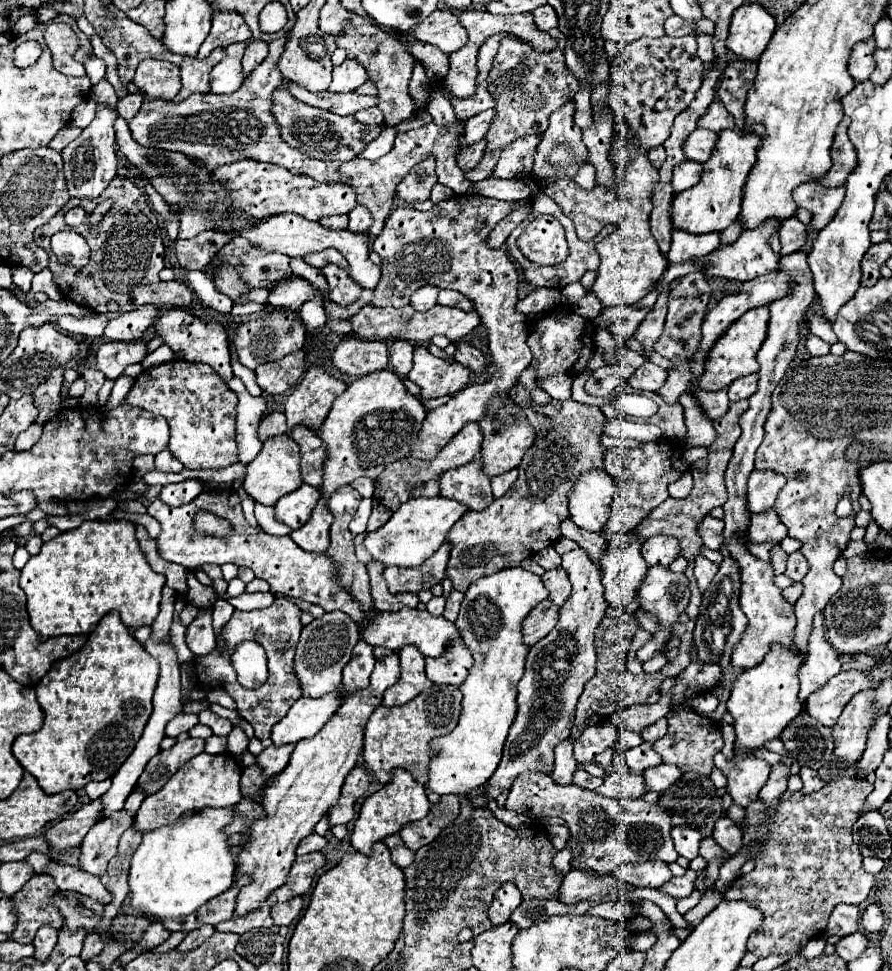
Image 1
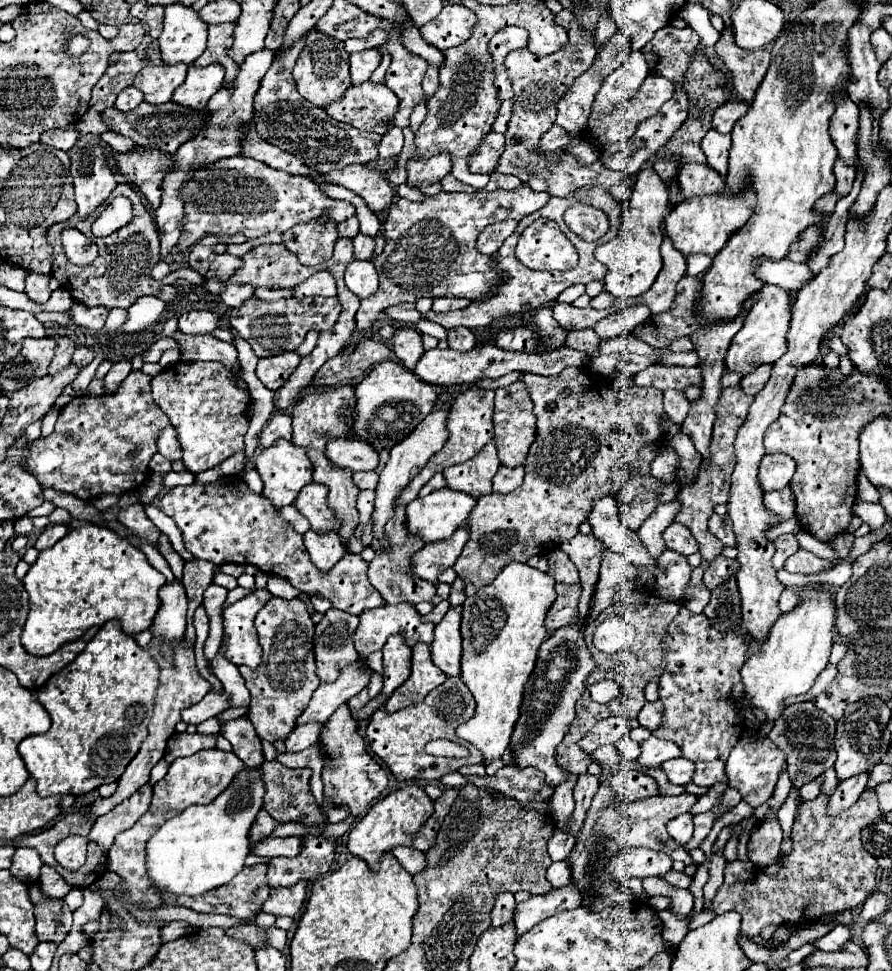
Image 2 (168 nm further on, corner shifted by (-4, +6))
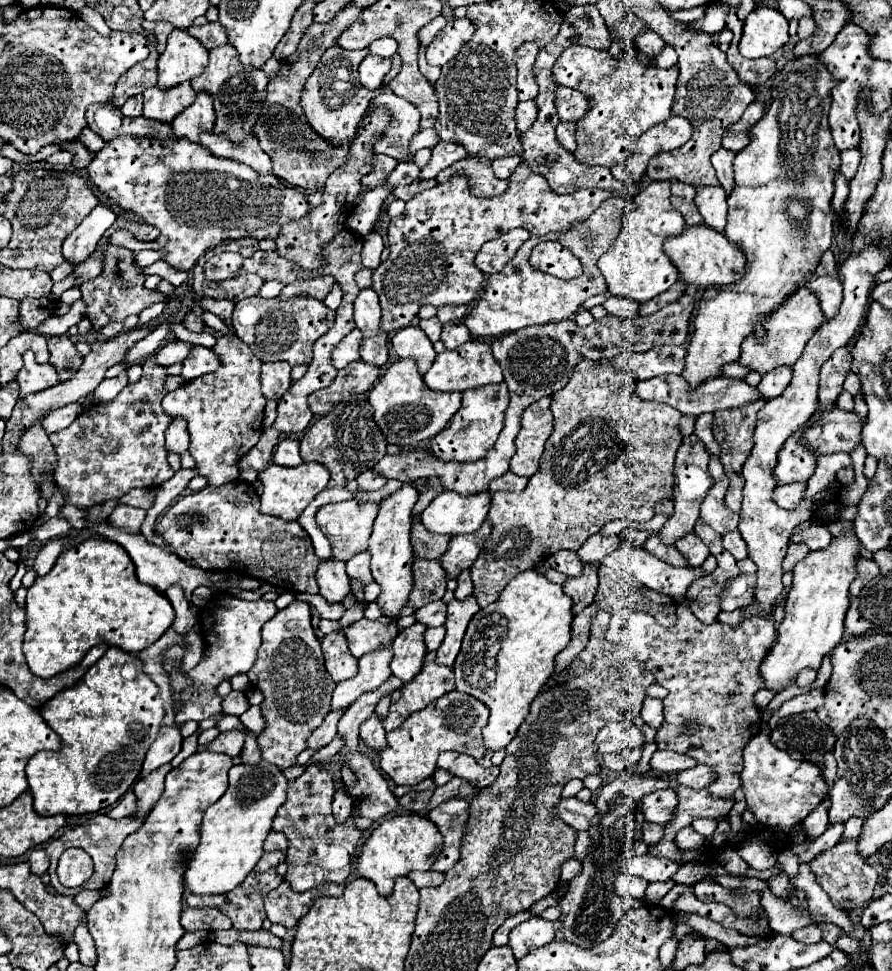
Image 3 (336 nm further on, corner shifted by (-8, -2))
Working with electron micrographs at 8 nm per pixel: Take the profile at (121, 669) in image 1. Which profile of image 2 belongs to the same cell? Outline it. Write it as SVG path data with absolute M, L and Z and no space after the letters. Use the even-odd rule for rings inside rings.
M112 619L100 627L94 639L72 663L68 663L60 673L52 675L48 683L38 689L38 701L50 713L52 727L46 733L22 739L18 751L30 775L38 783L36 791L40 797L64 793L82 795L100 787L102 783L120 779L120 775L134 759L140 749L140 743L146 737L146 727L154 709L156 689L160 685L158 675L160 667L150 655L150 651L142 649L128 633L122 633L120 621Z

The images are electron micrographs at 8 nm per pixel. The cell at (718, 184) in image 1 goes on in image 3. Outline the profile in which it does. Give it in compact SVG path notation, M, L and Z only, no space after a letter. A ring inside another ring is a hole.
M706 225L694 227L678 237L666 239L664 251L678 269L678 281L686 285L696 285L696 289L702 291L710 287L724 287L744 277L746 257L742 255L742 251L738 251L738 247L732 247L732 243L726 241L726 235L710 231Z

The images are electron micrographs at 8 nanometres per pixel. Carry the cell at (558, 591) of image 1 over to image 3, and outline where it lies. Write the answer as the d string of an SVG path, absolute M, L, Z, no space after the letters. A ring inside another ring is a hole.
M558 551L548 557L548 563L552 569L556 569L568 577L576 577L582 573L582 561L580 561L578 553L574 553L574 551Z

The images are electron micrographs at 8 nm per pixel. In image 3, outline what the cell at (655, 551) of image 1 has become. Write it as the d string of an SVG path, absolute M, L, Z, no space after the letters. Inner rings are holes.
M694 533L684 535L684 537L678 539L674 545L676 545L678 551L688 559L690 567L700 567L700 565L706 561L706 557L710 555L706 543L702 543L702 539L696 537Z

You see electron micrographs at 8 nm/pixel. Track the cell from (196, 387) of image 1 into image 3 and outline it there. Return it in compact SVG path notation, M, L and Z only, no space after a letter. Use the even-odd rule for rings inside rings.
M238 335L218 337L212 351L220 357L220 369L182 385L178 391L170 391L162 407L170 417L184 417L188 421L188 451L196 459L196 469L210 485L218 487L238 479L238 457L242 459L258 443L266 399L260 393L262 361Z

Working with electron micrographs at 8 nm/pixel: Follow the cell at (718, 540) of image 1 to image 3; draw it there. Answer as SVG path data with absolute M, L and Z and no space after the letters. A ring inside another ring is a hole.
M732 531L732 533L726 533L726 535L724 535L724 547L726 547L736 559L746 559L746 557L748 557L746 543L744 543L744 539L740 537L738 531Z

